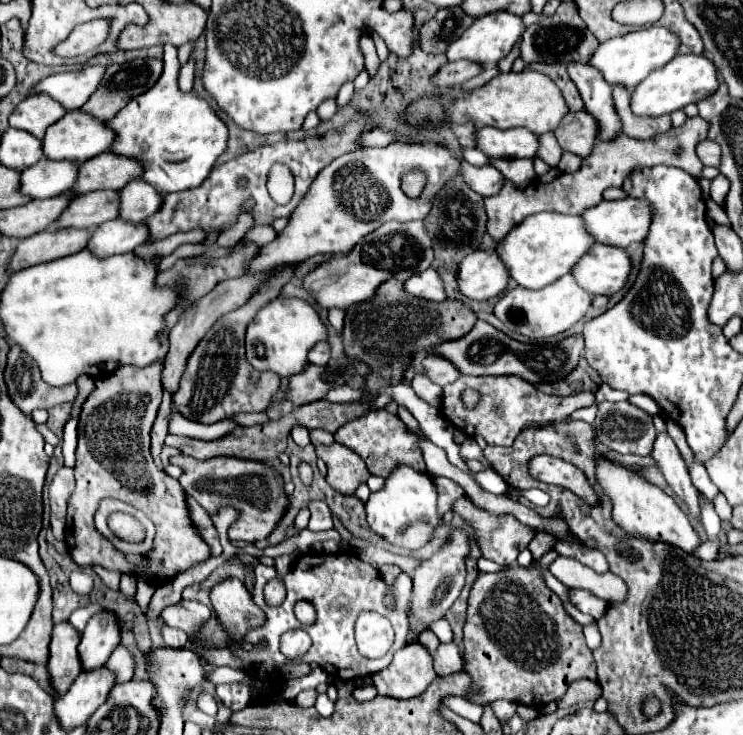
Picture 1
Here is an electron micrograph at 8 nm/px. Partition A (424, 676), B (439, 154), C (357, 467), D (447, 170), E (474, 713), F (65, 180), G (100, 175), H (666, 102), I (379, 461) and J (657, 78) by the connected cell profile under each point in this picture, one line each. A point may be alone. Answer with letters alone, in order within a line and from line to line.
A
B D
C
E
F
G
H J
I

